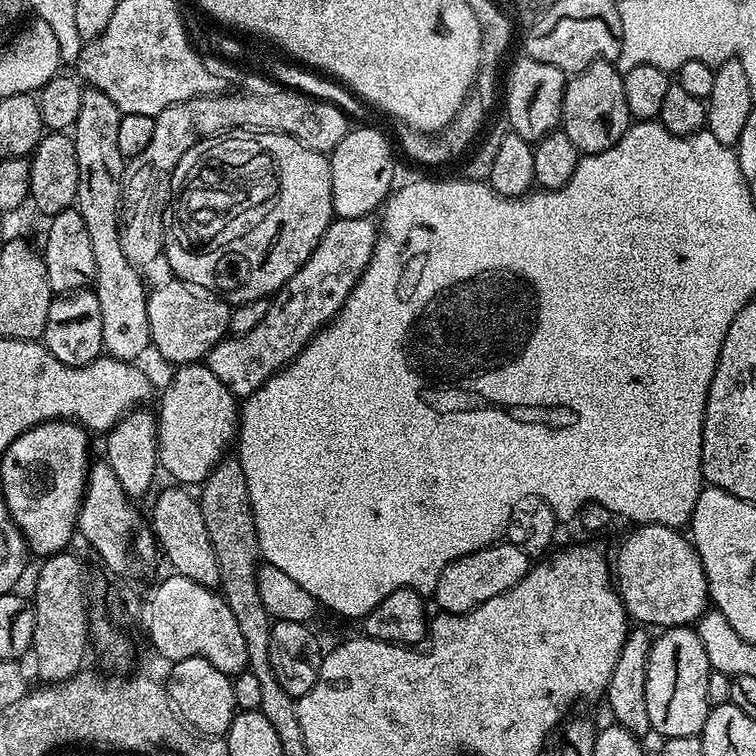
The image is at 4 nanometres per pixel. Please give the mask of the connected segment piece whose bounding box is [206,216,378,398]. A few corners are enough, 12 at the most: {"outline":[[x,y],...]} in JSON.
{"outline":[[333,219],[254,330],[209,349],[233,396],[254,395],[342,310],[378,224]]}

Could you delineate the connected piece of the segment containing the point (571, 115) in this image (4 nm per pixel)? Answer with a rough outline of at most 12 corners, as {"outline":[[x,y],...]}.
{"outline":[[615,63],[565,83],[559,127],[583,155],[610,150],[633,120]]}

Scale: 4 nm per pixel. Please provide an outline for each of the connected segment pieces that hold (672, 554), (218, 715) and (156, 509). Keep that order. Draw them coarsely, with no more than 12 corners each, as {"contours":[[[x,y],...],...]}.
{"contours":[[[641,524],[616,552],[629,617],[656,630],[709,611],[691,539]],[[206,658],[171,665],[168,696],[201,736],[227,737],[233,677]],[[187,487],[164,488],[150,527],[173,573],[219,589],[218,558]]]}

